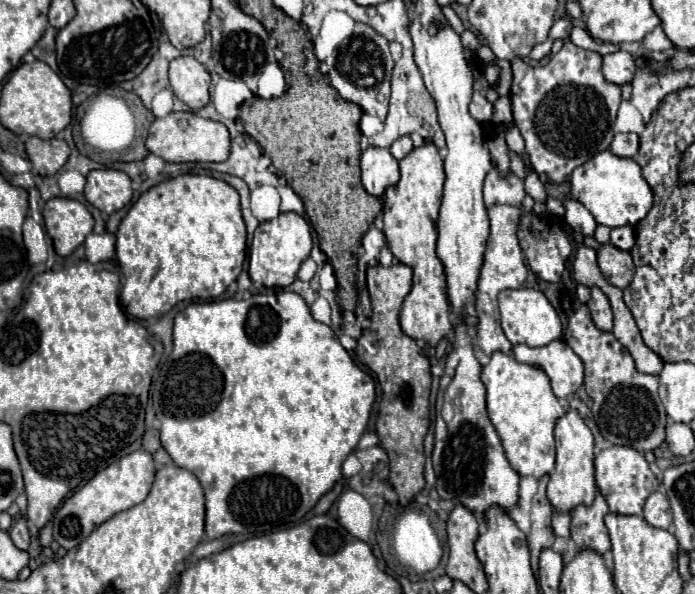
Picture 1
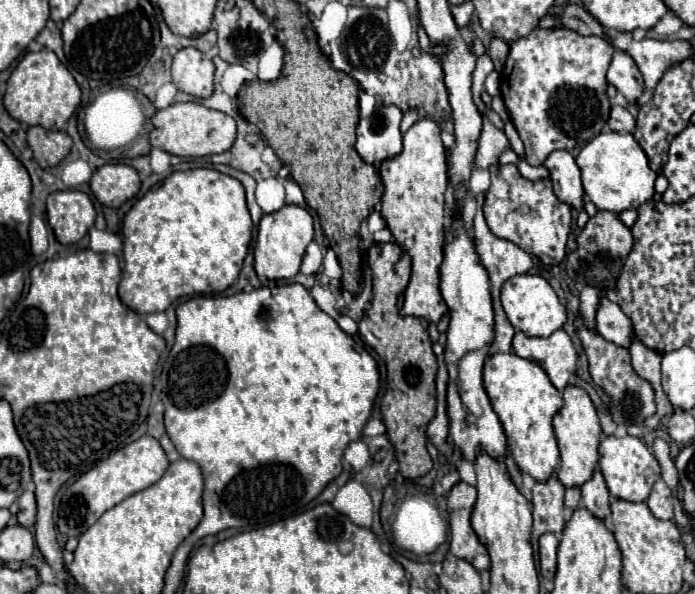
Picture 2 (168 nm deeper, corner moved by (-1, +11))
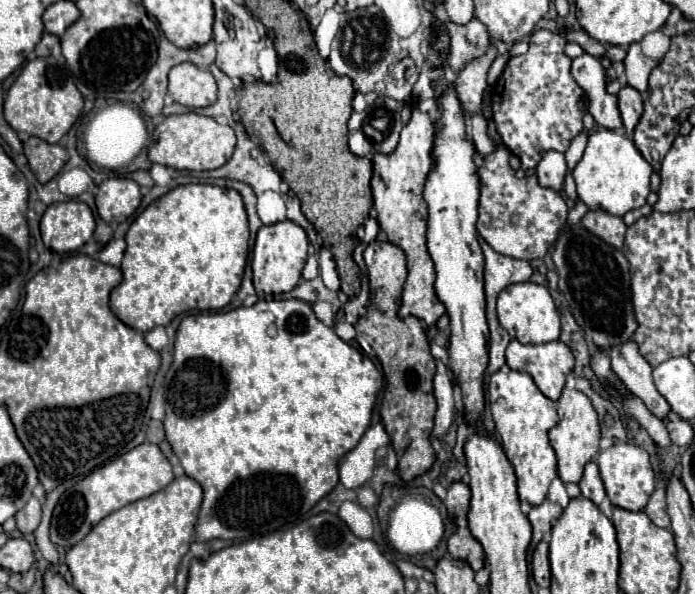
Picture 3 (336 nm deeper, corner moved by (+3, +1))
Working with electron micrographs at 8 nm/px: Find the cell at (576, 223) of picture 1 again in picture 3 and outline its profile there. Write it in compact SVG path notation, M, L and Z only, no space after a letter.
M547 151L537 165L537 177L543 187L551 187L555 191L563 189L563 179L567 173L565 155L559 151Z

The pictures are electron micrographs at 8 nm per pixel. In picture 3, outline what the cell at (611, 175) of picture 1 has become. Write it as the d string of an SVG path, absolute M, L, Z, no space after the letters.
M593 131L589 133L585 153L573 169L573 179L577 185L579 199L589 209L603 209L611 215L625 215L631 209L645 205L649 195L649 177L653 167L645 161L635 143L619 131Z

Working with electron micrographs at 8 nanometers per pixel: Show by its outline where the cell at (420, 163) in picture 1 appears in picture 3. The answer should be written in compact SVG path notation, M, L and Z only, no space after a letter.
M413 107L409 123L401 131L397 149L391 155L383 155L383 153L373 155L373 177L370 181L375 209L379 213L377 215L379 225L387 233L389 241L401 247L407 255L407 278L403 287L399 317L413 315L421 319L425 325L435 325L435 321L445 313L445 305L439 301L433 289L435 267L425 245L427 225L425 219L421 217L423 187L429 171L433 169L433 157L431 157L433 135L435 135L435 127L429 115Z

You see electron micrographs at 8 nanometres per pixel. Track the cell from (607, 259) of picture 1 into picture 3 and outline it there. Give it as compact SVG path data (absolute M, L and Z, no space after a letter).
M595 209L595 211L585 213L585 217L581 219L581 225L585 229L589 229L591 233L595 233L597 237L601 237L603 241L607 241L609 245L623 249L623 239L625 239L625 231L627 231L623 217L609 215L603 209Z

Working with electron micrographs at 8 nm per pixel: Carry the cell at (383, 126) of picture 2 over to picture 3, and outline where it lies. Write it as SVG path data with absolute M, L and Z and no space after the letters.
M377 97L373 105L369 105L365 111L357 113L353 111L351 119L349 119L349 149L353 155L359 157L371 157L375 153L393 153L397 143L399 143L399 133L403 129L403 121L401 121L401 105L399 101L391 99L391 97Z

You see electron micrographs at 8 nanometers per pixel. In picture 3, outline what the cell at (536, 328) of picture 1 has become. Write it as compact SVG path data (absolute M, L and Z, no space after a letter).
M525 281L525 283L513 283L509 287L505 287L499 293L497 299L497 317L503 329L507 329L507 333L511 335L511 339L517 339L521 343L549 343L559 339L559 315L555 309L555 303L547 291L547 287L537 285L533 281Z

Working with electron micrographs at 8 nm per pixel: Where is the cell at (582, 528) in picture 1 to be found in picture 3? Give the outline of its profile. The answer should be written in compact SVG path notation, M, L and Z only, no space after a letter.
M589 461L585 465L585 473L583 473L581 481L579 481L579 487L581 487L583 497L591 499L597 505L601 505L601 501L605 499L605 487L603 487L603 481L599 477L599 469L597 469L595 461Z

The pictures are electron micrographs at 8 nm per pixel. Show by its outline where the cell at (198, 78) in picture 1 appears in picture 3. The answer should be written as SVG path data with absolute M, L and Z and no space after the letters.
M181 63L169 71L169 93L185 107L207 107L217 101L217 83L207 69Z

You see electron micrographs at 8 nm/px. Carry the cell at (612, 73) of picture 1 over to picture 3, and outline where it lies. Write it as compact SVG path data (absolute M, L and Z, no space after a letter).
M627 85L619 91L617 97L619 97L619 111L621 111L625 133L631 137L641 119L641 113L643 113L643 99L641 99L639 91L635 91L633 87L627 87Z

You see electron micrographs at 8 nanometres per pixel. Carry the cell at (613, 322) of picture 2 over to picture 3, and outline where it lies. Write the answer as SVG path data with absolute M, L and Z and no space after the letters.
M635 341L611 349L611 367L625 383L625 387L637 395L655 417L665 419L671 413L667 399L657 391L653 383L651 365L641 357Z

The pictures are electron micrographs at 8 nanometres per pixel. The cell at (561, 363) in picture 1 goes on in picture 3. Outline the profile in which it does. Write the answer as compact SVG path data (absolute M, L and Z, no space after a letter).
M513 339L505 351L505 357L511 369L529 373L539 391L553 401L561 397L565 377L575 365L571 349L561 341L549 341L543 345L523 345Z

